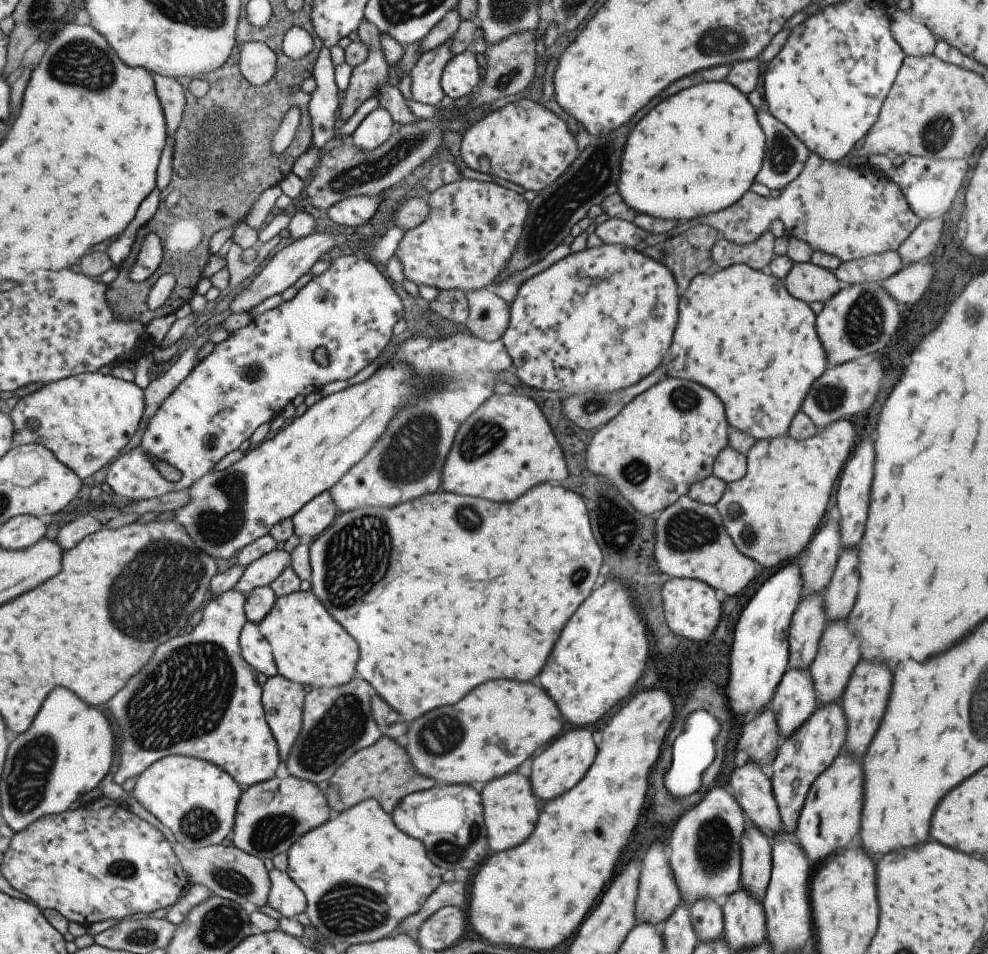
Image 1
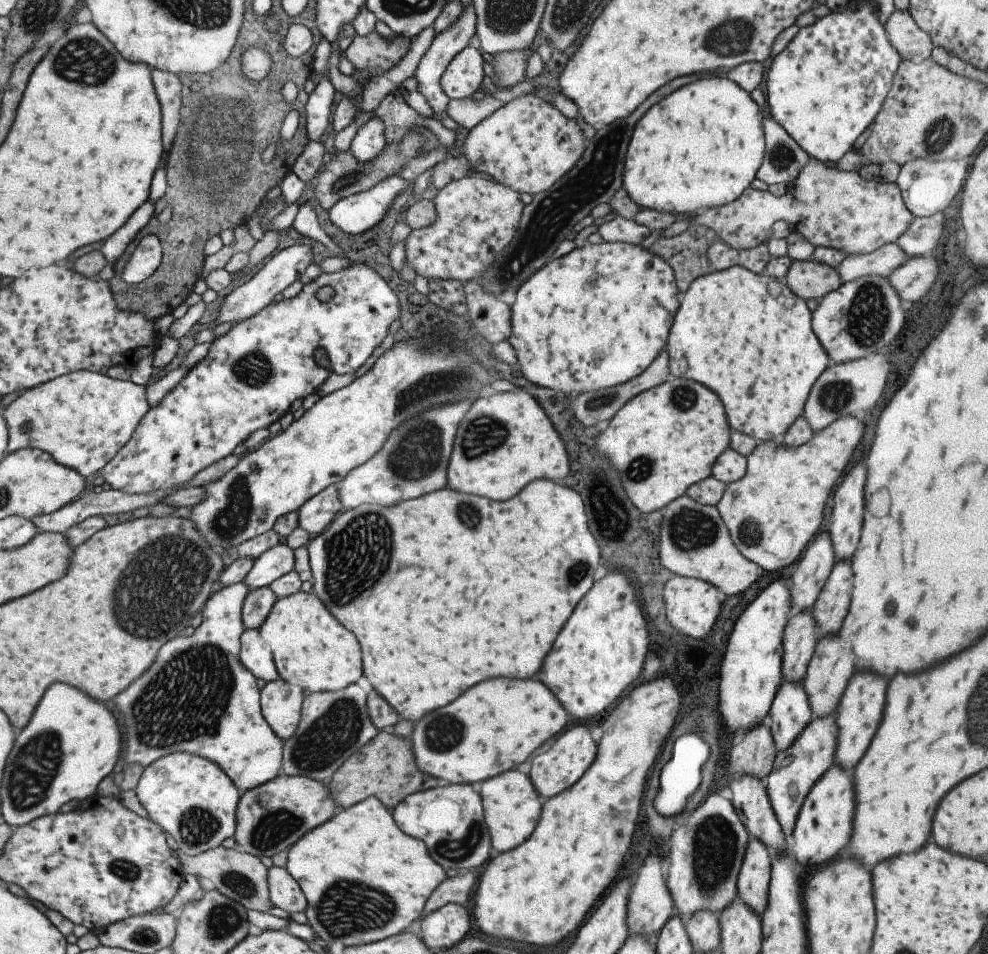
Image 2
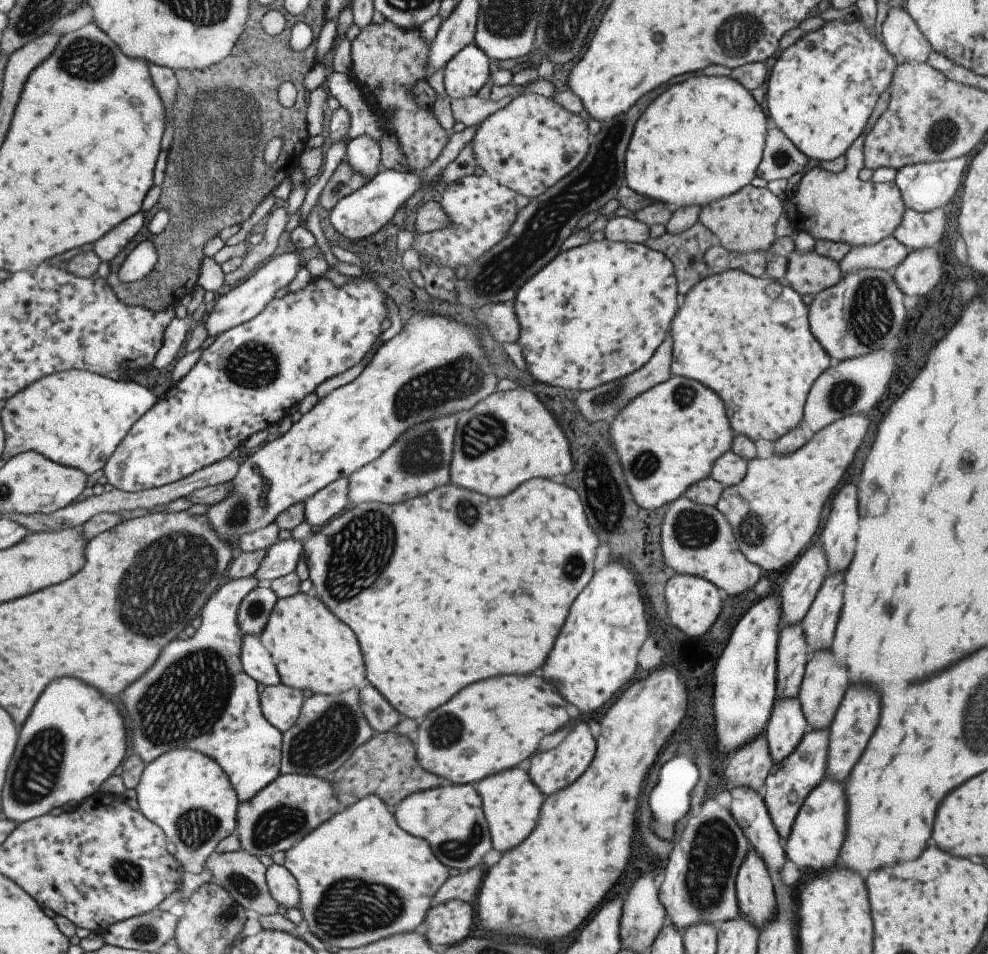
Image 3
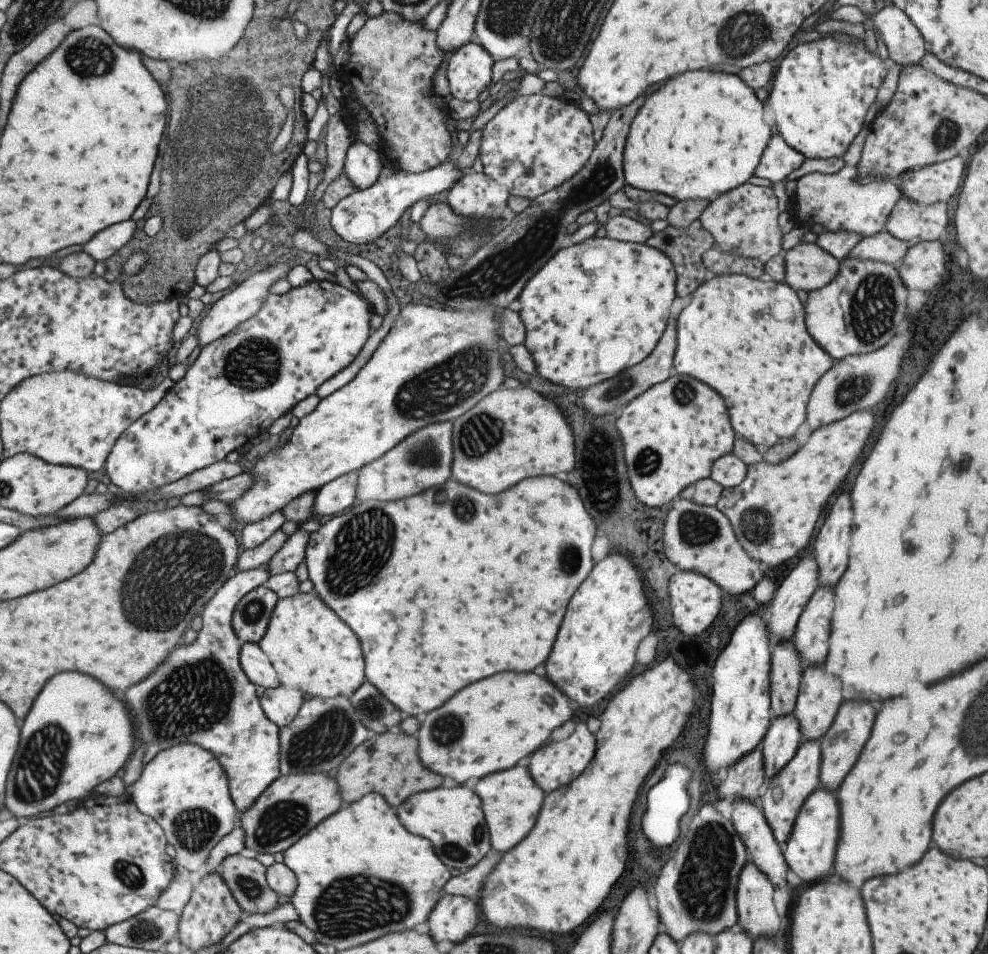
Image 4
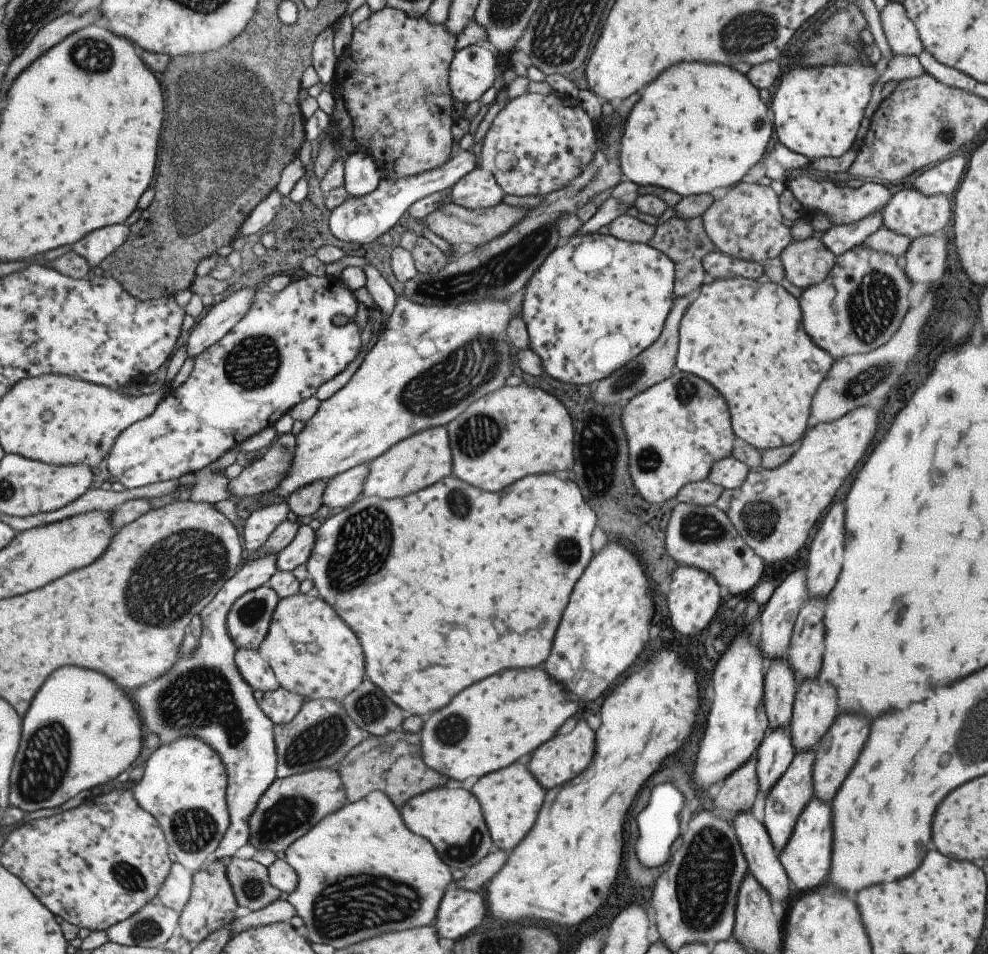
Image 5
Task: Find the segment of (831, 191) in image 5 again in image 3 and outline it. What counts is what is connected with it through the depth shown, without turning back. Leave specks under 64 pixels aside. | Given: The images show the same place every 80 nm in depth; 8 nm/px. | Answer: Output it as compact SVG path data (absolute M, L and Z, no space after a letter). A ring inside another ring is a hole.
M888 84L885 90L879 94L873 110L869 114L869 120L867 120L867 124L863 128L863 132L845 150L846 165L841 172L830 173L810 165L803 172L797 190L795 190L795 196L789 202L792 204L791 209L796 210L795 214L793 214L795 218L792 222L797 222L799 228L808 232L814 240L841 241L847 243L850 248L859 245L872 245L873 243L879 242L882 238L892 235L892 232L898 227L905 208L899 189L894 181L874 183L861 181L857 177L857 172L863 167L862 144L864 143L864 136L870 132L877 118L885 111L890 98L890 88L891 84Z

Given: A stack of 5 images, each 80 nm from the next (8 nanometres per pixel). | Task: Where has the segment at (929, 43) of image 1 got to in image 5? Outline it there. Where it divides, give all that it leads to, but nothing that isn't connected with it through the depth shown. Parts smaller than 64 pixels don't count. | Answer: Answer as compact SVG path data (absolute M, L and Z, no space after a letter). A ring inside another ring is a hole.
M888 1L879 13L879 20L892 56L918 56L922 51L922 44L902 3Z

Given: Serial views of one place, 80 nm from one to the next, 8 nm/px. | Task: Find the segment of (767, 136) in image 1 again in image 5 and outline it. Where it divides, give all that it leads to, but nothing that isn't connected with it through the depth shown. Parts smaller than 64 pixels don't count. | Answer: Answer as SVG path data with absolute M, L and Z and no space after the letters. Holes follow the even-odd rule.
M778 142L763 160L765 166L764 176L779 181L785 170L805 169L810 162L811 160L806 156L787 150L786 146Z

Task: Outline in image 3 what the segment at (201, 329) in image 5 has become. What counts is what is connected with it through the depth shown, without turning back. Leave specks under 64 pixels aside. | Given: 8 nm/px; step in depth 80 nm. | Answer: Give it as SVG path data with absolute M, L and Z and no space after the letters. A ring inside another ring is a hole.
M283 253L269 260L261 268L255 269L237 285L231 286L227 293L217 298L215 305L203 323L208 336L221 334L234 326L251 320L273 298L273 294L279 288L289 284L300 266L297 253Z

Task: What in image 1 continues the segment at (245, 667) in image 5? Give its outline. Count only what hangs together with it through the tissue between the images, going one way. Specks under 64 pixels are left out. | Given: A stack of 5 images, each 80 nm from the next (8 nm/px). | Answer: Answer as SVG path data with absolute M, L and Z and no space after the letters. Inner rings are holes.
M246 623L241 627L238 638L241 658L254 668L254 671L261 672L267 677L278 674L272 657L272 650L269 643L259 632L258 625Z

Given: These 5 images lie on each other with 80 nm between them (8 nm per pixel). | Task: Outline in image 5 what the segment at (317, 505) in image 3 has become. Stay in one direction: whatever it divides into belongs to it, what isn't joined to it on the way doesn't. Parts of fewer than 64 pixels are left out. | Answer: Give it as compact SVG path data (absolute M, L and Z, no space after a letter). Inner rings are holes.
M361 463L332 476L325 485L322 504L329 508L349 506L361 494L367 473L368 464Z

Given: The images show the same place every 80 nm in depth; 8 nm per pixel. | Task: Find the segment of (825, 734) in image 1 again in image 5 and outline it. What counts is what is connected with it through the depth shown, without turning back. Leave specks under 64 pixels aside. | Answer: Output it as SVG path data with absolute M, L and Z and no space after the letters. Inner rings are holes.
M812 750L795 753L787 770L777 779L769 792L763 796L762 802L758 806L761 824L764 826L776 853L781 852L785 843L789 840L797 817L801 814L804 806L813 798L811 776L813 759L814 752Z

